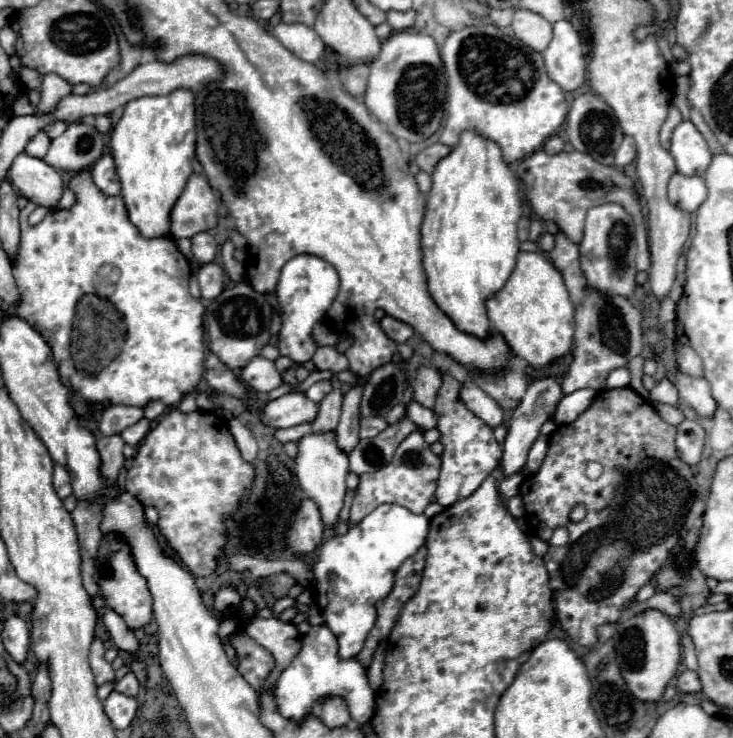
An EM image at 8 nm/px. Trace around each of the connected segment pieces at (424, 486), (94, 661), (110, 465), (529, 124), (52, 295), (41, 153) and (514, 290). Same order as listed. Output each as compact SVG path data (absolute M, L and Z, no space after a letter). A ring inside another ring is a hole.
M413 431L397 447L395 457L389 465L377 469L373 473L359 475L359 487L357 487L357 495L353 499L353 507L351 507L351 523L359 523L365 515L369 515L377 505L383 505L383 503L403 505L411 513L413 513L413 509L425 509L429 503L435 501L439 467L441 467L441 459L423 441L423 433Z
M95 639L93 645L91 645L89 661L91 661L91 669L93 669L93 675L95 675L95 683L97 683L97 685L103 685L103 683L115 681L115 669L111 667L109 661L105 661L103 653L105 653L103 641Z
M101 435L101 437L97 439L97 449L99 449L101 461L103 461L101 473L103 473L103 477L107 477L109 481L115 481L115 479L117 479L119 469L121 469L123 463L125 463L123 447L125 447L125 443L123 443L121 435L109 435L109 437Z
M453 31L443 45L449 45L449 49L445 49L445 75L447 75L447 121L445 121L445 129L441 133L441 143L453 147L459 141L459 133L463 129L475 129L479 135L493 139L495 143L499 143L499 147L503 149L503 159L507 163L525 159L527 155L531 155L537 147L543 145L543 141L547 137L551 137L561 123L567 117L567 101L565 101L565 93L563 89L549 81L547 73L545 73L545 65L543 65L543 57L541 53L533 51L529 53L529 59L535 67L535 71L539 73L539 93L527 93L523 99L519 101L509 101L509 103L489 103L487 99L481 99L477 93L473 93L465 79L461 77L461 69L457 69L457 41L461 41L461 33Z
M87 169L79 171L69 181L69 189L75 193L77 199L75 205L71 209L49 211L45 219L35 227L27 225L27 217L33 213L33 209L37 209L37 205L29 201L27 207L21 211L21 219L19 219L21 243L19 243L17 259L13 263L13 277L21 293L21 303L17 305L17 313L49 343L63 383L69 385L73 391L79 391L87 401L103 403L103 405L125 403L137 407L143 407L153 399L161 399L165 405L179 403L183 395L197 389L197 383L203 375L203 361L205 361L205 343L203 343L205 307L199 299L191 297L189 293L187 287L191 277L189 261L179 253L173 239L141 237L135 225L127 217L123 199L103 195L95 187L91 173ZM85 301L97 301L97 367L91 367L91 373L97 375L85 375L77 371L69 351L71 327L75 331L75 323L73 323L75 305L77 309L81 305L85 307L87 305Z
M45 131L37 133L25 147L25 153L27 155L33 155L33 157L45 157L45 153L49 151L49 145L51 145L51 139L45 135Z
M519 251L517 265L505 287L487 299L491 329L505 337L515 357L527 359L533 367L545 367L571 349L575 329L573 311L561 273L547 257L529 251Z

